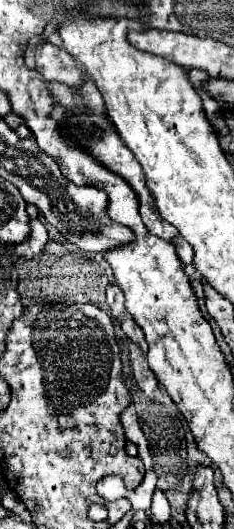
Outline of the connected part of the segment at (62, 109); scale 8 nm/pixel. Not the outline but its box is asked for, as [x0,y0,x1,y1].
[47,81,193,265]

